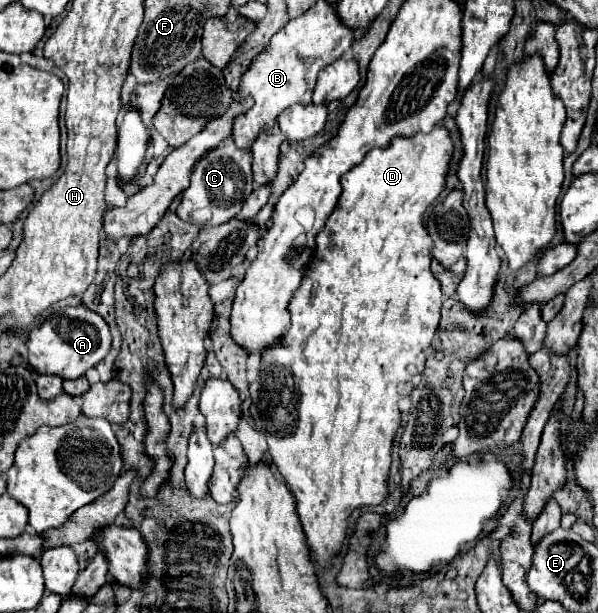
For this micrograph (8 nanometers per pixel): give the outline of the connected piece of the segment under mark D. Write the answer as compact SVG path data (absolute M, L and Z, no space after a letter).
M434 127L430 133L420 133L414 137L396 137L390 147L386 149L372 149L366 153L364 161L356 167L352 167L342 177L342 195L328 217L324 229L318 233L314 255L306 267L306 273L302 277L302 283L298 291L290 299L290 317L292 325L284 333L282 341L278 345L272 345L264 351L258 377L250 383L250 415L254 419L254 425L258 431L264 431L268 441L268 453L272 465L282 473L284 483L290 487L294 499L296 499L296 511L300 517L300 523L304 527L308 545L314 551L314 561L320 567L330 567L330 559L340 551L344 539L346 539L346 519L348 515L362 507L362 505L378 505L388 497L388 471L390 471L390 453L392 453L392 439L400 425L400 409L398 401L412 393L414 379L422 373L426 363L426 351L430 347L430 341L438 329L440 321L440 303L442 303L442 291L440 283L434 279L430 271L430 245L432 239L428 237L426 227L422 225L422 215L428 209L428 205L442 193L446 183L446 171L452 157L452 139L444 127Z

